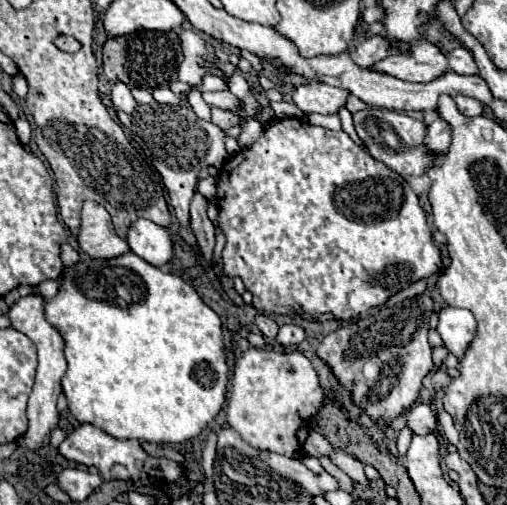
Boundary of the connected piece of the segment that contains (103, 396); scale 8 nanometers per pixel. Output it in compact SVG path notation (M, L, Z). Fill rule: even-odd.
M129 252L111 260L95 260L95 258L81 258L81 262L71 268L55 298L47 300L45 304L45 318L47 322L57 328L65 340L65 358L67 358L67 372L63 376L63 392L69 402L71 414L79 422L89 422L107 434L115 438L135 438L139 442L155 442L155 444L179 444L185 440L191 440L207 428L215 416L221 412L225 404L225 392L227 392L227 380L229 380L229 366L225 358L225 344L223 344L223 330L219 316L199 298L199 294L185 284L179 276L161 272L157 266L151 266L137 254Z

